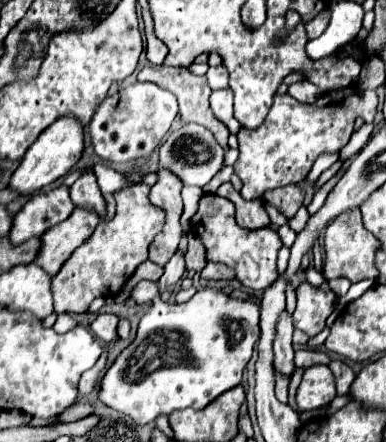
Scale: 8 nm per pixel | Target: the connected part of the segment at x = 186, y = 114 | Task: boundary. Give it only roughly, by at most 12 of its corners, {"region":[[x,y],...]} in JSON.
{"region":[[154,67],[154,83],[176,95],[184,123],[208,127],[228,151],[228,129],[210,109],[206,77]]}

